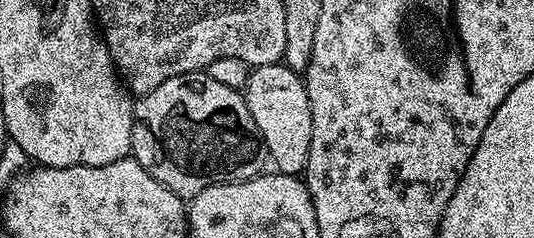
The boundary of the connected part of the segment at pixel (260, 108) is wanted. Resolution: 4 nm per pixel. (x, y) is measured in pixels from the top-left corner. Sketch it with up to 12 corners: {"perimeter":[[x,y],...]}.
{"perimeter":[[256,65],[241,92],[280,173],[307,167],[304,78]]}

